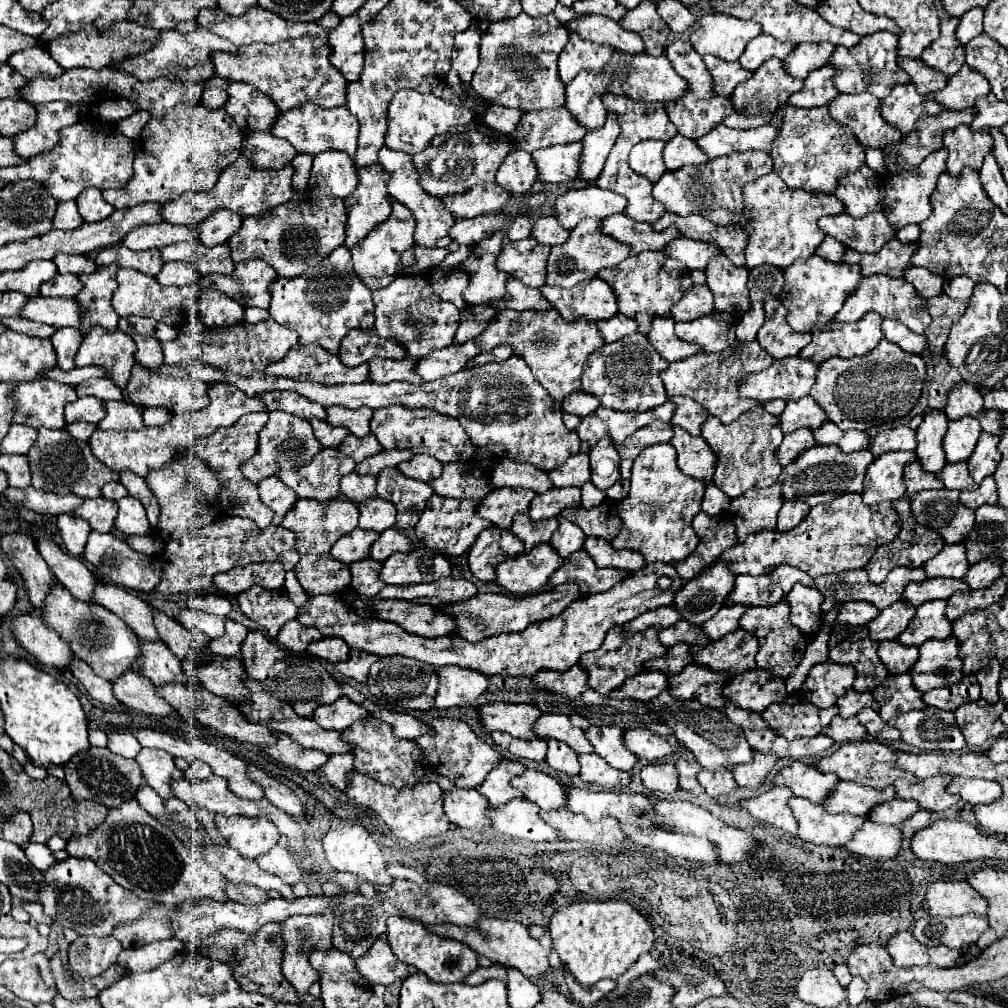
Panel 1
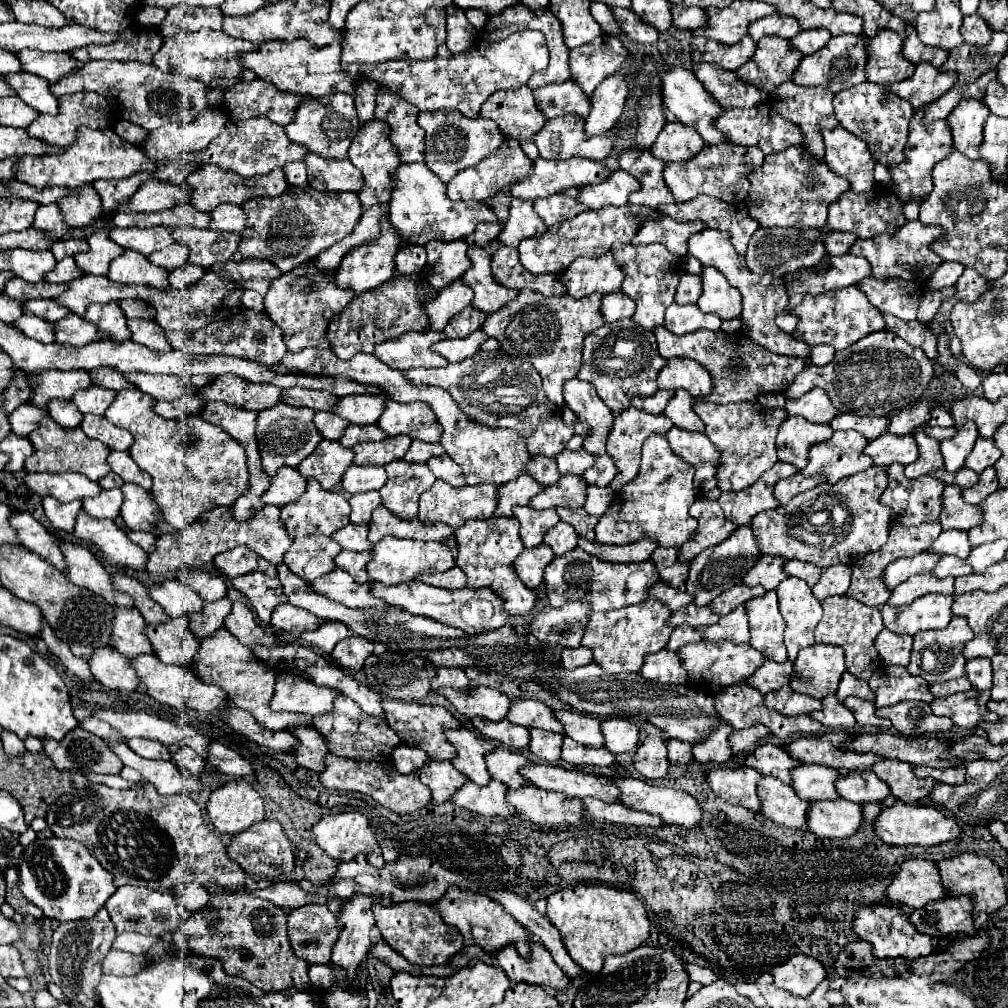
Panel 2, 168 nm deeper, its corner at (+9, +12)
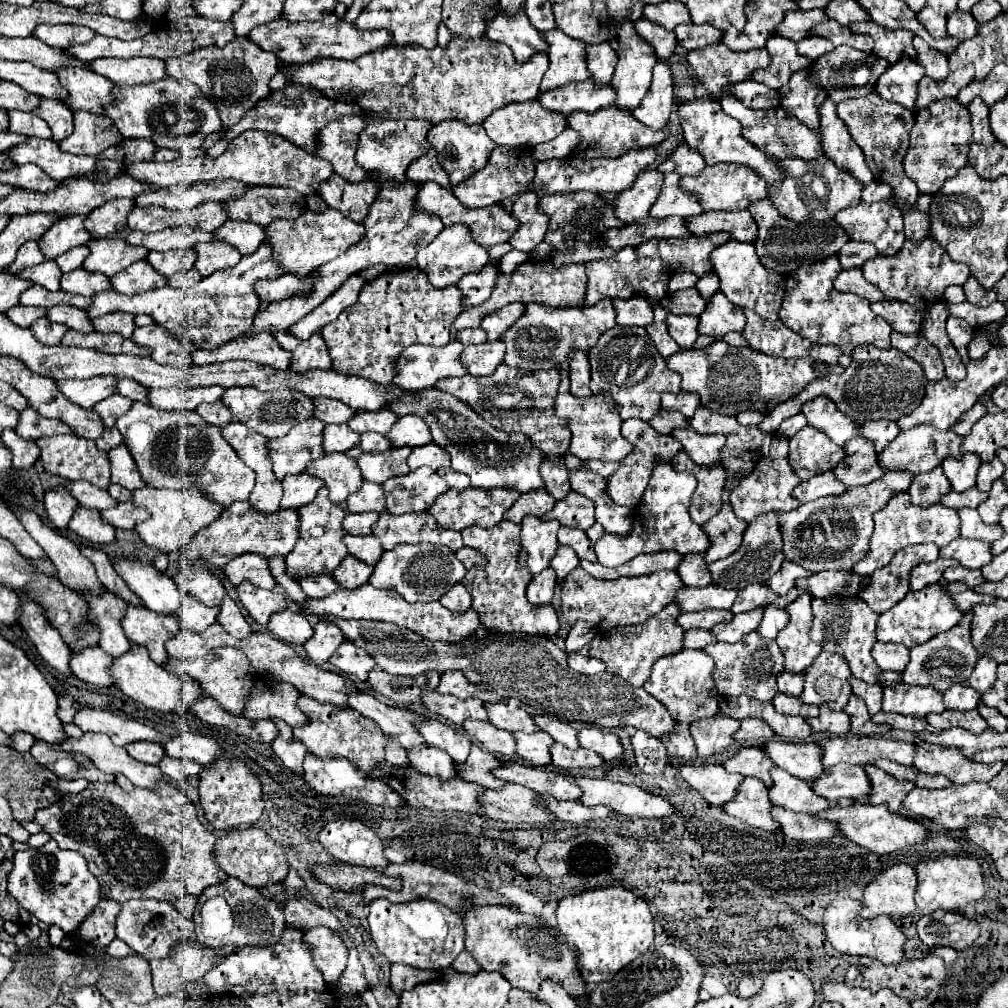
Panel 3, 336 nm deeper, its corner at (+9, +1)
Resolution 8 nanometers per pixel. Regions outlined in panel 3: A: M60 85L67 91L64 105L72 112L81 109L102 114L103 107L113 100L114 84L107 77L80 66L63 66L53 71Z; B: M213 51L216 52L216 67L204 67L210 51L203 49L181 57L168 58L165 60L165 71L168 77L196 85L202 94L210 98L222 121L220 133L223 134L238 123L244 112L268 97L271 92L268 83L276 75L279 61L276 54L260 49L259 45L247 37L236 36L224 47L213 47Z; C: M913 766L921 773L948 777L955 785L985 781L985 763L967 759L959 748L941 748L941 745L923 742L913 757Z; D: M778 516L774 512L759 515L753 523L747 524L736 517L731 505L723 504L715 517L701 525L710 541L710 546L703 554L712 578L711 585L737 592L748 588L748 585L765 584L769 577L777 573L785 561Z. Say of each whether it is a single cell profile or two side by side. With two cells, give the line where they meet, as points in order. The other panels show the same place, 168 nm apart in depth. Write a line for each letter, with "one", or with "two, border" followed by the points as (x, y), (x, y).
A: one
B: one
C: one
D: two, border (748, 524), (743, 531), (739, 547), (723, 558), (713, 560), (708, 564)

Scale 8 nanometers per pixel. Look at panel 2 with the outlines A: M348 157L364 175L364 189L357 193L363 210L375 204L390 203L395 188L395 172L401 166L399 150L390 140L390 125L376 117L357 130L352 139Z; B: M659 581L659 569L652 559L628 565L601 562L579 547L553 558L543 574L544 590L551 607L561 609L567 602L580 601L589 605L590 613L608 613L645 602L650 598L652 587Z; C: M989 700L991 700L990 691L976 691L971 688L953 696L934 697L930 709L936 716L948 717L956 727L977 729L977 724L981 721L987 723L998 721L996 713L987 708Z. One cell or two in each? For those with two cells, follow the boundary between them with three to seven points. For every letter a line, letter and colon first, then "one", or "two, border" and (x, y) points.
A: one
B: one
C: one

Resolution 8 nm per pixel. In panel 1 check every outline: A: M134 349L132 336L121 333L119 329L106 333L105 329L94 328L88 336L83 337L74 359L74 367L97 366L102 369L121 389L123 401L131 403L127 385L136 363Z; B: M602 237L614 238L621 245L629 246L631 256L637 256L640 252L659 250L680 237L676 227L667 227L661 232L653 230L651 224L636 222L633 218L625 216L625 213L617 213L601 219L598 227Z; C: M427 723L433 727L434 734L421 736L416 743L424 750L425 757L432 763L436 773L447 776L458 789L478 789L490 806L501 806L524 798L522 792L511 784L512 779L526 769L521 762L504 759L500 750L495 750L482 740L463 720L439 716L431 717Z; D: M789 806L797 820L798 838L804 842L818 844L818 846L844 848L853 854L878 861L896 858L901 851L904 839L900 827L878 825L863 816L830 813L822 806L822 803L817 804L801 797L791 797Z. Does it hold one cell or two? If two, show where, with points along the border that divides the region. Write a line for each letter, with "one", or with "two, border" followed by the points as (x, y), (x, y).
A: one
B: one
C: two, border (503, 758), (484, 778), (478, 789)
D: two, border (866, 818), (854, 833), (844, 847)

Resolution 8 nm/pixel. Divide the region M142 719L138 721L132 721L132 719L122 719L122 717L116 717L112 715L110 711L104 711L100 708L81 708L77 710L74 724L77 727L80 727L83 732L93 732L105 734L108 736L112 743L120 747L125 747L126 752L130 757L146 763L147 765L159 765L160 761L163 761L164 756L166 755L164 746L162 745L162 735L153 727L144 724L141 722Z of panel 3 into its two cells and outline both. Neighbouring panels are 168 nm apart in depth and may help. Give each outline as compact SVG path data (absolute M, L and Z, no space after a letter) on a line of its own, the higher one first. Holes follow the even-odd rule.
M81 708L77 710L74 724L83 732L105 734L112 743L125 747L138 741L151 741L162 744L162 735L153 727L132 719L122 719L112 715L110 711L100 708Z
M138 741L126 745L126 752L130 757L146 763L147 765L159 765L166 755L164 746L159 743L152 743L151 741Z

